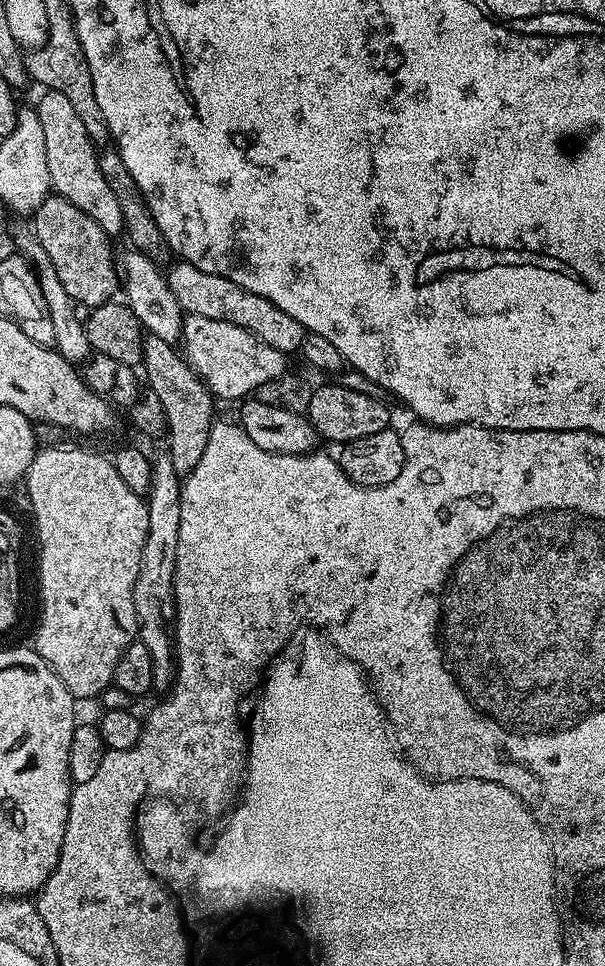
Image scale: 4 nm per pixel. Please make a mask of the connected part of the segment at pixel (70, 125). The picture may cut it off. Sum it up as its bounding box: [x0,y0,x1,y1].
[34,90,124,238]

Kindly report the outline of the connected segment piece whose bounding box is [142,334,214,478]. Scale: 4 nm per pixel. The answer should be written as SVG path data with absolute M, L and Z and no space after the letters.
M149 334L142 340L142 376L143 379L144 376L148 379L147 387L150 391L158 394L158 402L162 402L162 410L166 414L166 455L174 462L174 470L178 475L182 478L189 476L202 458L202 450L206 450L206 442L210 438L210 430L214 423L214 397L196 372L189 367L177 345Z

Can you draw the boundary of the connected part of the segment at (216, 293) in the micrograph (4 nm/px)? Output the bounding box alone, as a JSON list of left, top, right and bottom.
[166,262,306,354]

